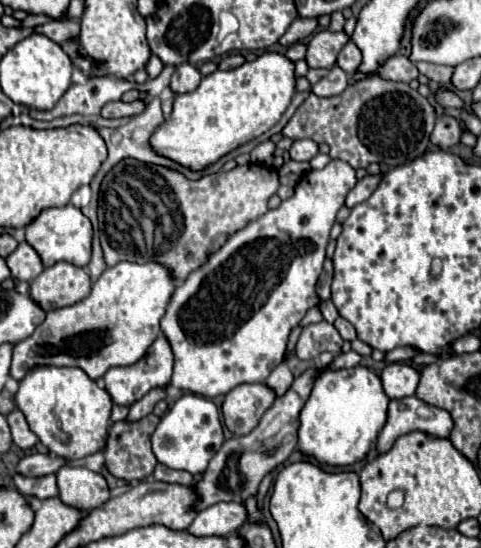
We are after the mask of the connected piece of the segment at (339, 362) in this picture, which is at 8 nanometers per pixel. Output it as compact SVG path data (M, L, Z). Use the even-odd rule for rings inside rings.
M349 350L347 354L339 354L339 356L335 356L335 360L329 364L329 368L331 368L331 370L339 370L339 368L353 368L353 366L359 366L361 358L362 357L359 356L357 352Z

